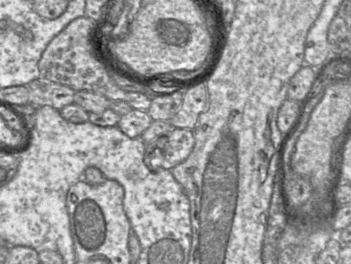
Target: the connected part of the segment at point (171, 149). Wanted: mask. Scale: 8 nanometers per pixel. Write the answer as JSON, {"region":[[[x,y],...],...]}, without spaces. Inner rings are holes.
{"region":[[[174,128],[146,144],[144,162],[150,169],[171,170],[188,158],[194,145],[193,130]]]}

